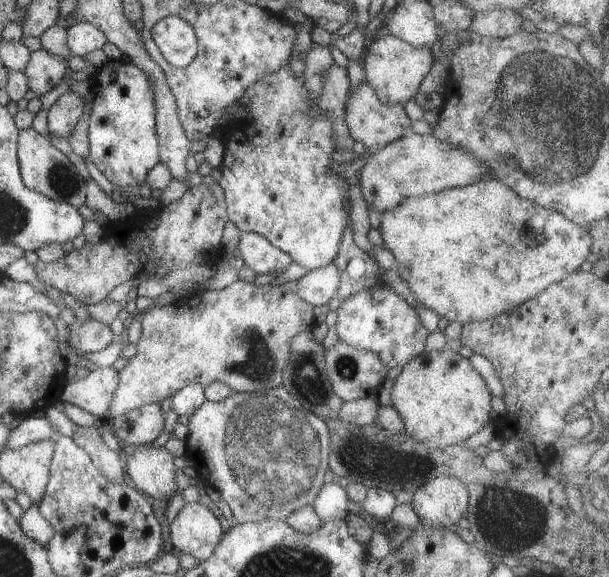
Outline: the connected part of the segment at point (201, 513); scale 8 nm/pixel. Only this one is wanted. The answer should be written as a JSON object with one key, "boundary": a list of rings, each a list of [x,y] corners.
{"boundary":[[[198,502],[185,503],[170,522],[169,530],[173,549],[198,561],[210,557],[223,534],[218,518]]]}

